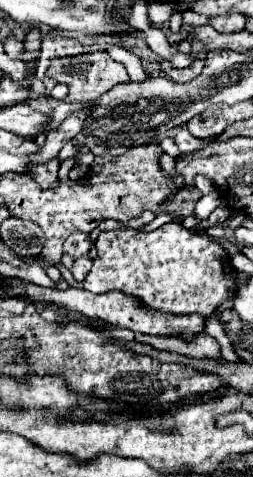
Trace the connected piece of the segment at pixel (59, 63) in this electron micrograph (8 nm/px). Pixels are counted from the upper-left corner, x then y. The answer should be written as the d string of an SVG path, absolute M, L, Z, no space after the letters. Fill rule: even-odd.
M96 50L96 52L72 56L72 58L56 58L50 62L46 76L68 86L66 102L70 102L70 104L84 104L84 102L96 100L98 96L102 96L110 88L130 82L130 76L128 76L124 64L114 62L106 50Z

